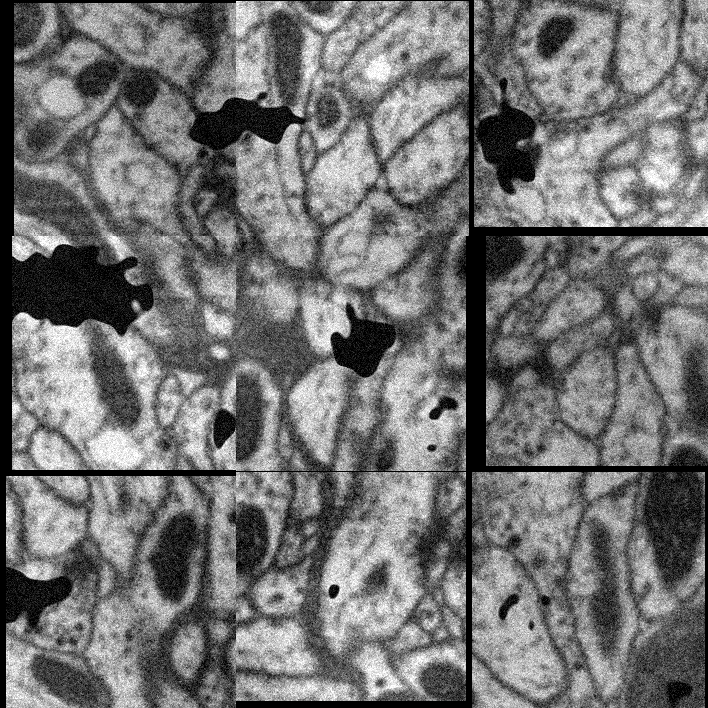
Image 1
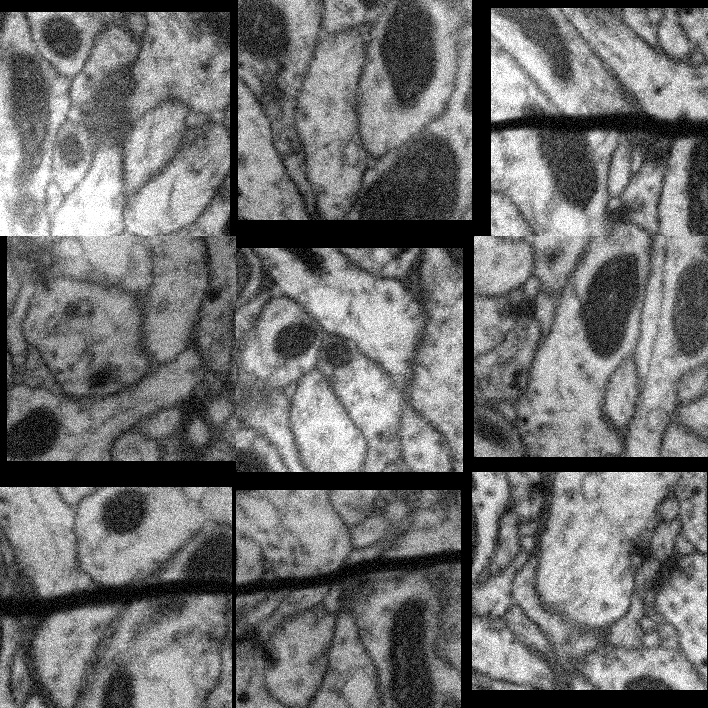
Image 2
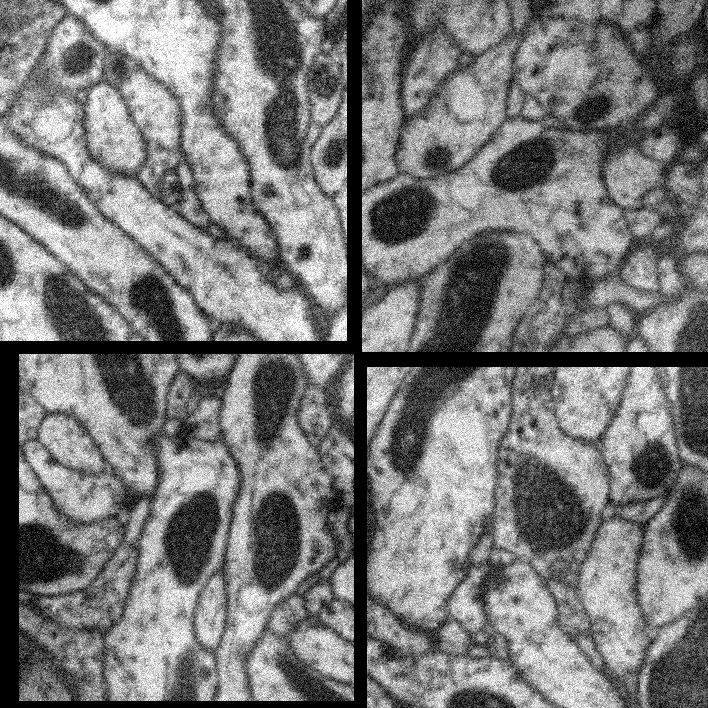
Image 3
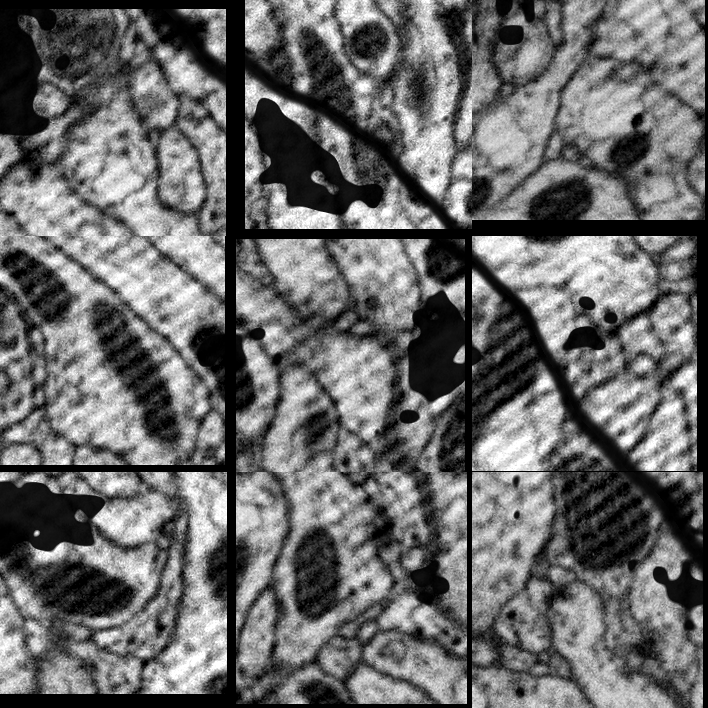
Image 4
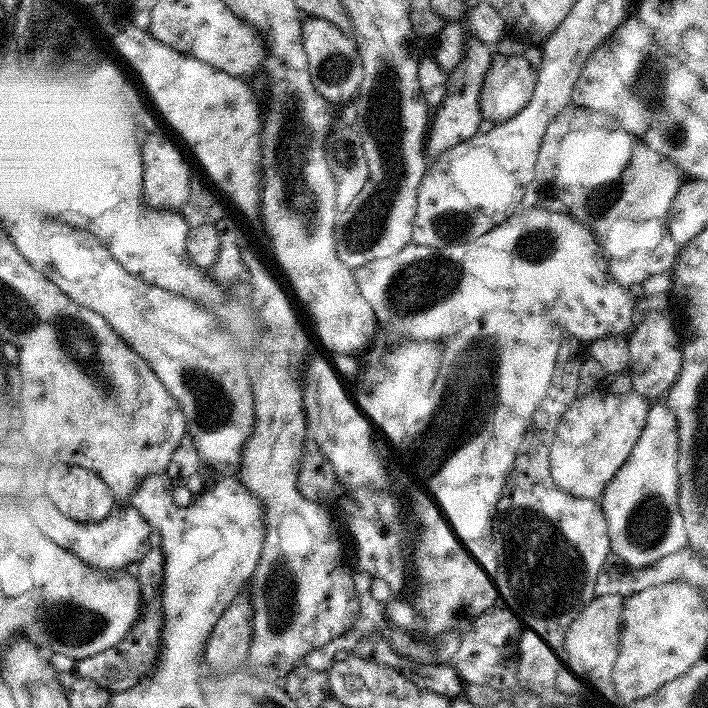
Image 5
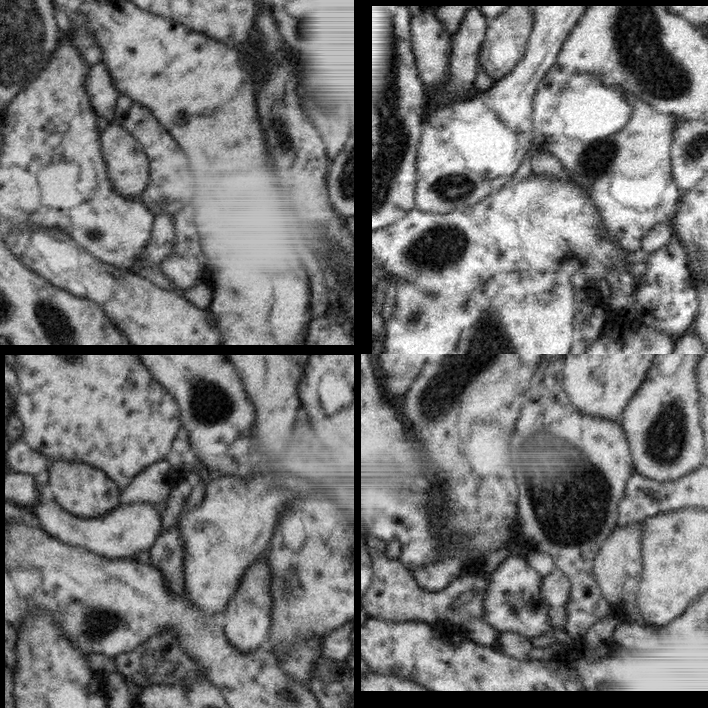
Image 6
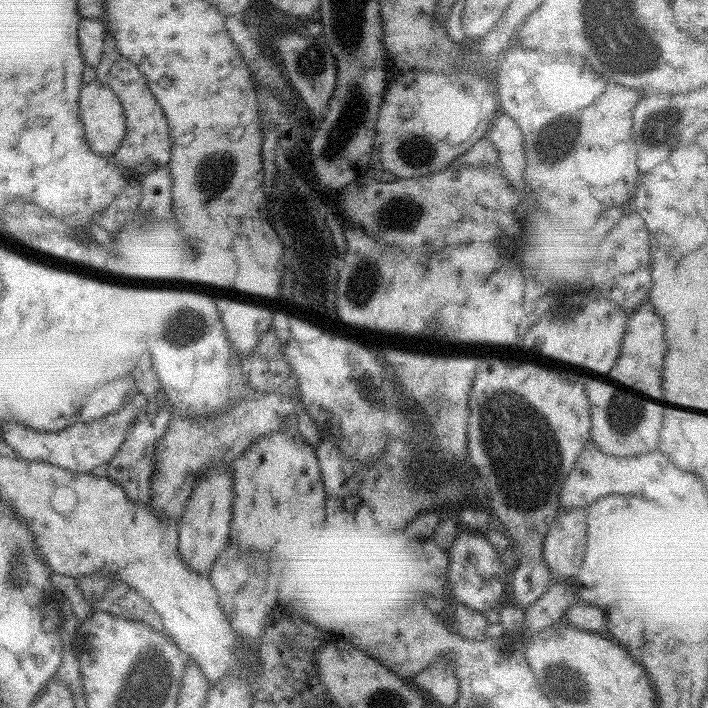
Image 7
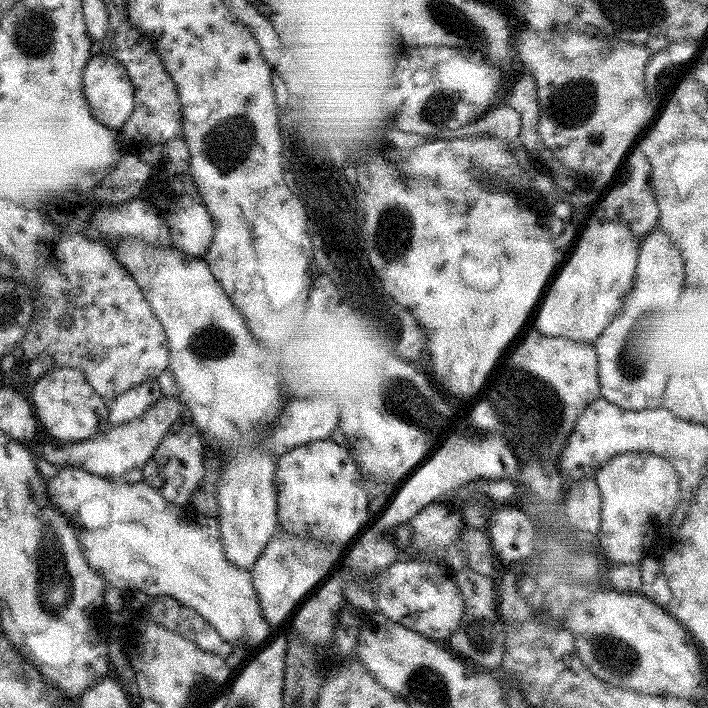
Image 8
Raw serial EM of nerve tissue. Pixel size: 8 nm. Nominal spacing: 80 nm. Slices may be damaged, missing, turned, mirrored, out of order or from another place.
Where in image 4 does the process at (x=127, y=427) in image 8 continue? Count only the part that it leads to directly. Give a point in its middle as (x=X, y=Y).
(x=131, y=523)

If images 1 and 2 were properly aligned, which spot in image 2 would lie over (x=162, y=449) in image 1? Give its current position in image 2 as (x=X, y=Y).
(x=609, y=224)

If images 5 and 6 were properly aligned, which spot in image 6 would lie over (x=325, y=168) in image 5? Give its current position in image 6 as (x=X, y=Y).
(x=310, y=124)

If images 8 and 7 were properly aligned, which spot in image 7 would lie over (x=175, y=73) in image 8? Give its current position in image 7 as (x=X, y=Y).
(x=168, y=98)

